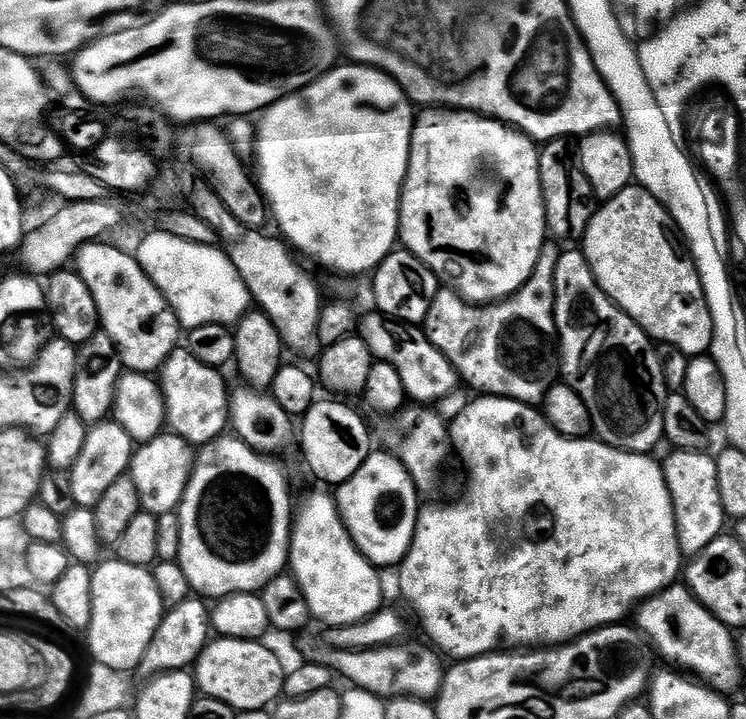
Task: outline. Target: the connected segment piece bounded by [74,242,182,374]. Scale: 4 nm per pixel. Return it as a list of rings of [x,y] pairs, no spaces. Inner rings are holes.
[[[85,243],[75,253],[74,268],[82,282],[90,286],[98,306],[103,331],[114,338],[120,351],[120,360],[130,372],[159,373],[182,340],[182,327],[175,310],[160,293],[131,251],[124,251],[115,243]],[[180,340],[180,341],[179,341]]]

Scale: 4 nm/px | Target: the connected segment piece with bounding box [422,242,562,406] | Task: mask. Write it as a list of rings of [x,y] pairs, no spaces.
[[[556,242],[545,243],[536,268],[517,292],[498,304],[477,306],[467,304],[451,290],[437,292],[422,325],[429,342],[456,367],[465,385],[477,388],[477,393],[503,396],[506,400],[521,400],[524,404],[539,405],[544,395],[558,380],[558,337],[556,334],[556,283],[554,274],[562,251]]]

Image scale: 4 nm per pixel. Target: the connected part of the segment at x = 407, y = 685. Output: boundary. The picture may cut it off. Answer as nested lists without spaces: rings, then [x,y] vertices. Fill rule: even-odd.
[[[312,644],[306,645],[304,652],[308,655],[307,659],[327,665],[335,673],[340,674],[342,672],[348,678],[347,683],[349,685],[363,688],[366,692],[373,692],[374,695],[381,698],[395,698],[398,696],[432,698],[439,693],[440,685],[444,682],[445,669],[440,668],[441,657],[431,647],[428,647],[428,649],[385,646],[382,648],[365,648],[363,650],[323,647],[315,648]]]

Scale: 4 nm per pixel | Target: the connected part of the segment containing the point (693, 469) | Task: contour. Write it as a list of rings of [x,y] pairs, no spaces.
[[[707,451],[671,453],[668,461],[663,461],[664,481],[672,499],[672,509],[676,519],[676,533],[681,553],[685,557],[697,556],[710,542],[714,542],[725,531],[726,517],[722,506],[722,494],[718,494],[718,470],[716,462]]]

